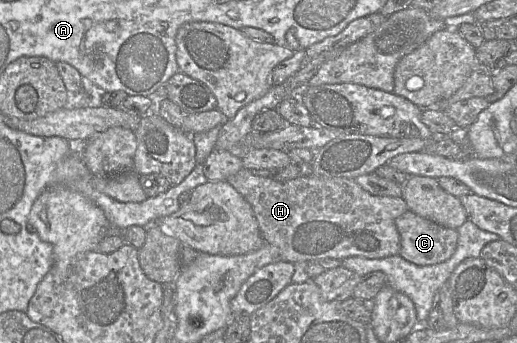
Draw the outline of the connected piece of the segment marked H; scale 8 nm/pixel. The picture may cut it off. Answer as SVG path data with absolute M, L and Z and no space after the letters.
M243 167L227 179L251 205L265 242L279 250L281 260L296 263L314 259L345 259L360 256L369 259L399 255L400 234L396 219L409 210L403 198L375 196L358 185L355 180L344 177L305 175L292 180L277 181L259 176Z

